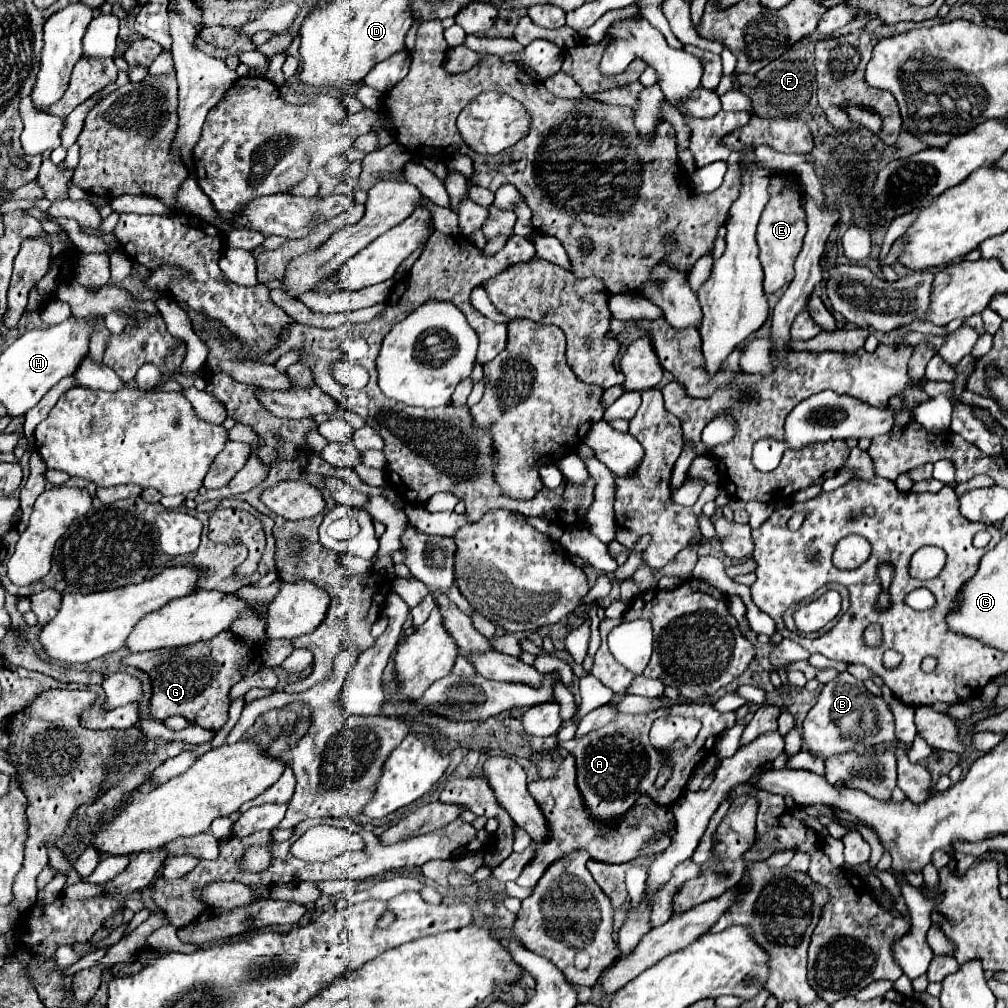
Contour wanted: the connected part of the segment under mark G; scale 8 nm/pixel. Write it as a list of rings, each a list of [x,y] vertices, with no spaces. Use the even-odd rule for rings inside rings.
[[[223,631],[209,641],[199,641],[187,647],[175,649],[155,649],[133,653],[123,661],[127,665],[147,671],[153,679],[153,697],[151,697],[151,715],[159,721],[181,715],[189,723],[195,723],[205,729],[219,731],[227,723],[229,709],[229,689],[241,679],[237,665],[249,655],[251,645],[241,639],[235,639],[231,631]]]

